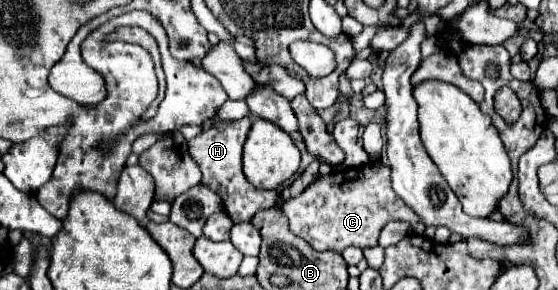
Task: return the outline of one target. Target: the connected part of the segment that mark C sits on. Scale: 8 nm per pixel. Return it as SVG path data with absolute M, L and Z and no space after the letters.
M369 161L357 169L339 169L327 177L319 177L299 197L285 201L281 209L289 217L291 231L317 251L333 249L339 253L349 245L359 249L375 247L381 229L389 221L407 221L413 223L415 231L423 231L413 209L393 191L391 171L383 161Z

